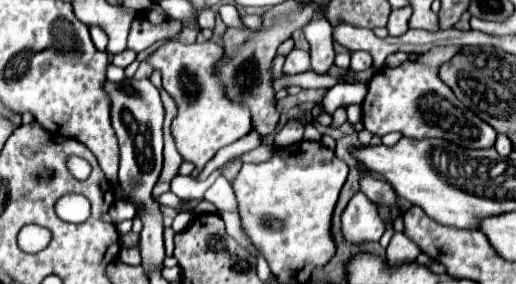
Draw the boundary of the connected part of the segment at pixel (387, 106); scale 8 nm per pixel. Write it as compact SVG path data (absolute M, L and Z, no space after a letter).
M459 47L431 49L421 57L421 61L405 61L395 69L383 67L371 81L369 93L363 101L363 125L367 131L383 137L385 133L399 131L405 137L425 139L443 137L461 147L487 149L495 143L495 129L471 113L455 93L439 79L437 69L441 63L449 61Z

